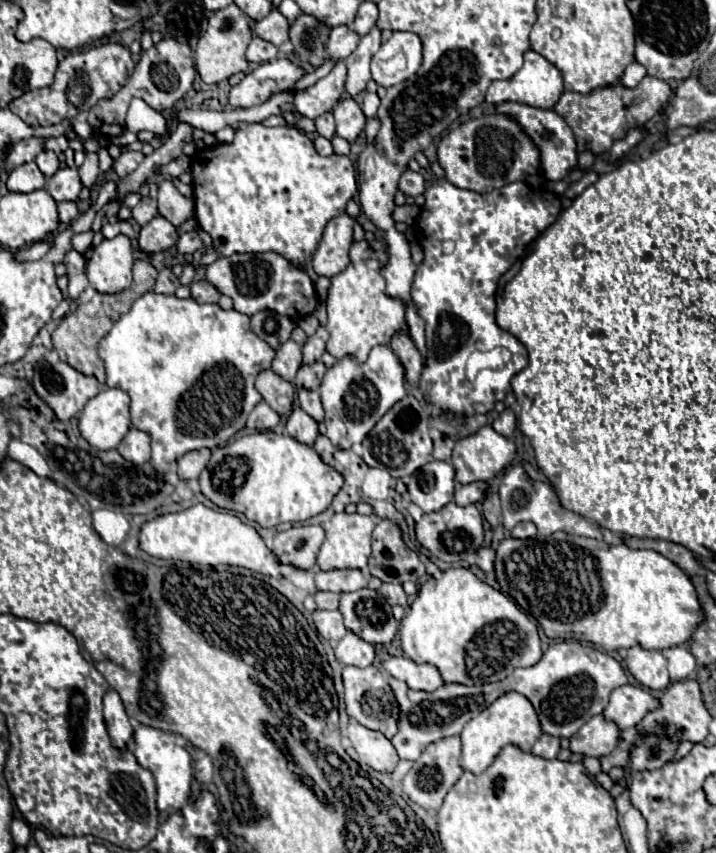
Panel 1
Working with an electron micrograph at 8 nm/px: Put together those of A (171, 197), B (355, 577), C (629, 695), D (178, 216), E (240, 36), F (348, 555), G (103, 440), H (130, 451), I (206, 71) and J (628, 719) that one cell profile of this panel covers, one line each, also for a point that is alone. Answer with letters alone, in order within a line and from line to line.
A D
B
C J
E I
F
G
H

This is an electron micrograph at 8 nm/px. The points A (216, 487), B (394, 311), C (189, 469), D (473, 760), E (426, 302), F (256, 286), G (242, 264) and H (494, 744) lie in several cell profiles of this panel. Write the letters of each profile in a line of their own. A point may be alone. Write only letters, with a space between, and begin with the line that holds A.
A
B
C
D H
E
F G

